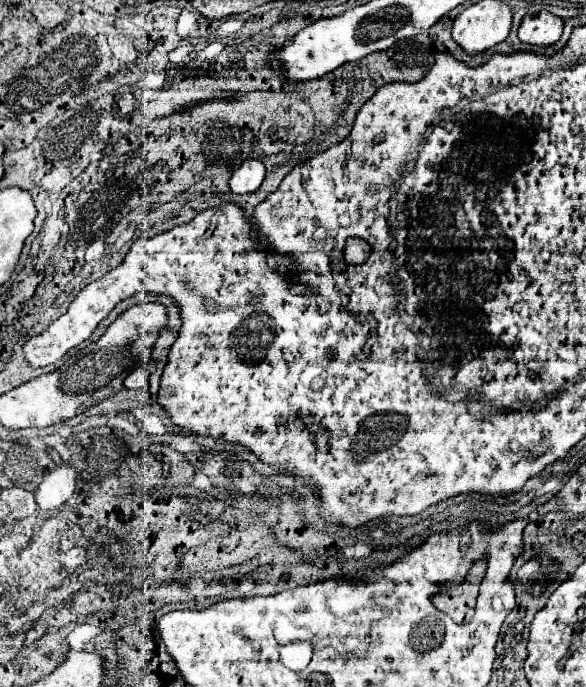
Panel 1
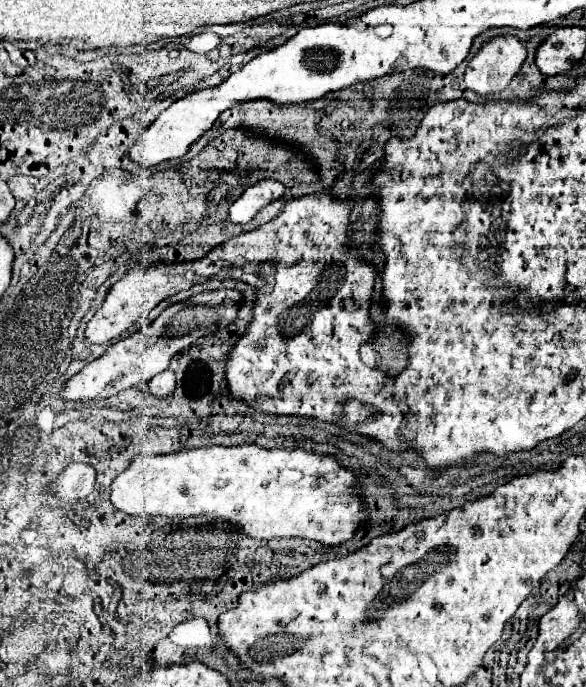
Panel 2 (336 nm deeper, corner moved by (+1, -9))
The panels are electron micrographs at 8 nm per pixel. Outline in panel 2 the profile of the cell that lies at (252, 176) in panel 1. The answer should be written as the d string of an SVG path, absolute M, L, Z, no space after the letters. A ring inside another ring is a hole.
M264 179L254 185L250 185L232 205L230 205L230 221L232 223L248 223L262 207L268 203L280 199L286 193L286 187L282 187L278 181Z

